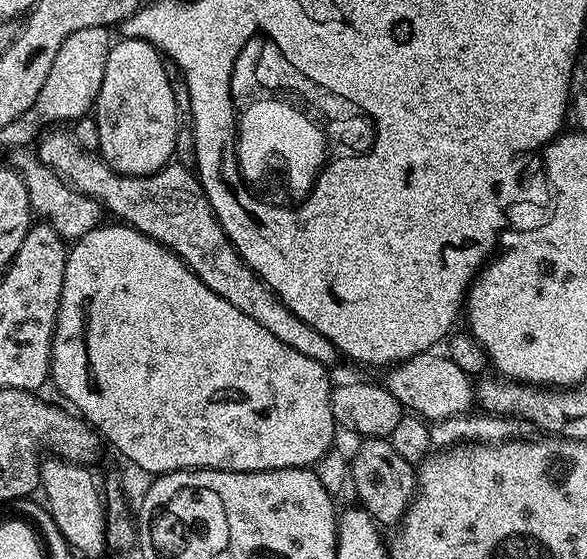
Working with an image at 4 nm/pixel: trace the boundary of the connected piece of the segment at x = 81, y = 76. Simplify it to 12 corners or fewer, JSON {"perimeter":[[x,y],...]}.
{"perimeter":[[107,27],[66,37],[30,123],[72,123],[94,108],[112,44]]}

